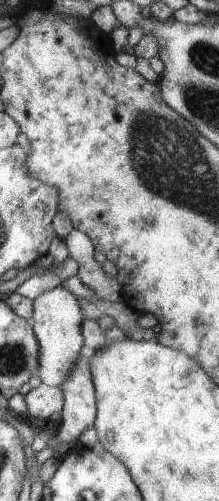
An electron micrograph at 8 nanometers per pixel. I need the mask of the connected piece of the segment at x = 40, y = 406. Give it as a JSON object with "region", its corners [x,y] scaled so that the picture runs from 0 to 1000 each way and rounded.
{"region":[[[183,766],[114,788],[132,828],[164,836],[224,838],[256,822],[292,816],[292,784],[265,772]]]}

